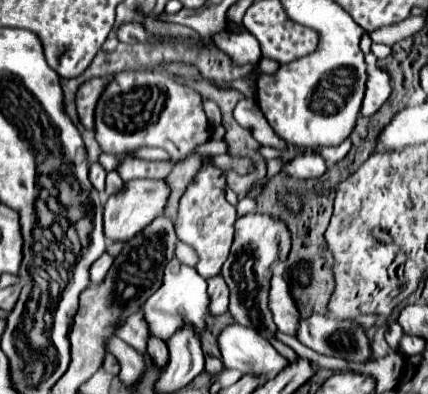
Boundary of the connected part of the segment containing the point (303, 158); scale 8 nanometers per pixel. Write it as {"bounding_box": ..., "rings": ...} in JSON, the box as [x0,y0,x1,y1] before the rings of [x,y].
{"bounding_box":[284,155,326,179],"rings":[[[298,155],[284,165],[284,173],[296,179],[318,177],[326,171],[326,161],[320,155]]]}

